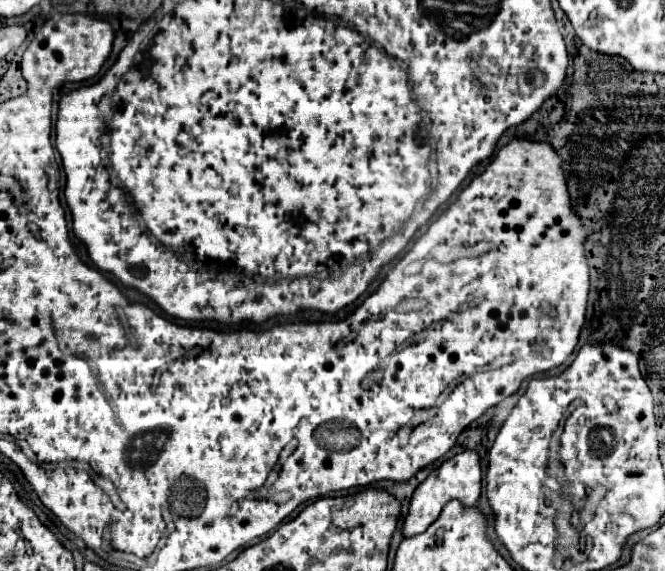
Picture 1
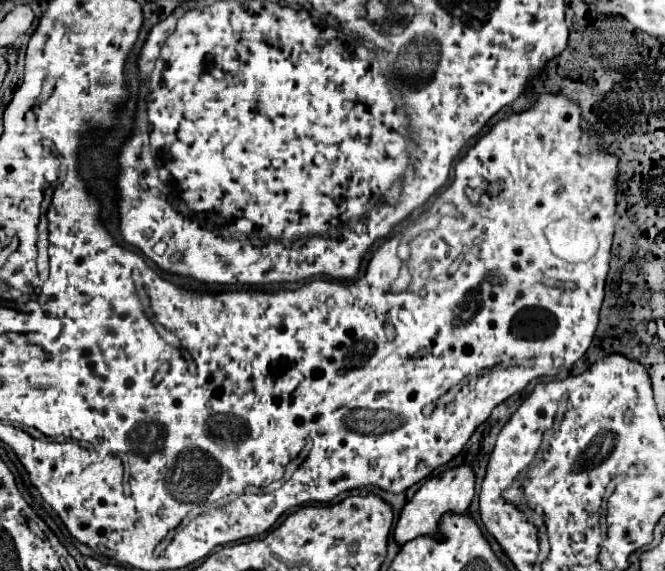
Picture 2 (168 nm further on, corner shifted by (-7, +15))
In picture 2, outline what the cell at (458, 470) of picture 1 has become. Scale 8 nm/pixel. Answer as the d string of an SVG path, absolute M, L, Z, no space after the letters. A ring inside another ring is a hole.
M459 466L459 468L453 468L449 472L443 472L439 476L429 478L417 490L417 494L413 496L413 500L409 500L405 504L405 508L401 510L399 520L395 524L395 532L393 532L395 542L399 546L403 546L405 542L415 540L419 536L441 538L441 532L439 532L441 516L447 514L447 512L451 512L451 514L463 514L463 512L467 512L473 494L475 494L475 474L473 474L473 470L469 466Z

